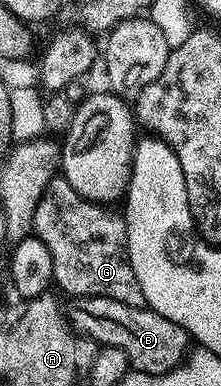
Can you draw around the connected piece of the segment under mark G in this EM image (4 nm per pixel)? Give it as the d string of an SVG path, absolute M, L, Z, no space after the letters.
M57 175L45 187L35 212L34 236L49 247L53 258L53 282L76 297L108 297L129 307L147 304L145 291L133 275L127 254L127 228L122 216L114 208L85 199Z

